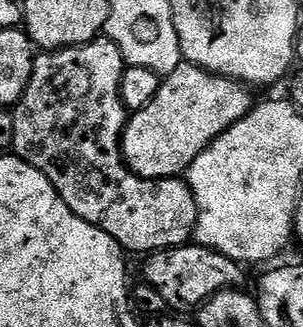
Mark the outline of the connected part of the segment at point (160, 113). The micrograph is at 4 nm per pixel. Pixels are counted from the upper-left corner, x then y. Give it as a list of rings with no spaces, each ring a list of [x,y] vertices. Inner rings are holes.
[[[184,61],[163,76],[158,93],[150,105],[135,112],[129,118],[124,129],[122,150],[124,161],[129,169],[144,179],[175,179],[183,176],[188,166],[204,152],[211,143],[222,133],[226,133],[235,123],[242,121],[254,106],[254,99],[248,96],[249,88],[226,79],[220,75],[213,75],[211,71],[203,71],[193,63]]]

